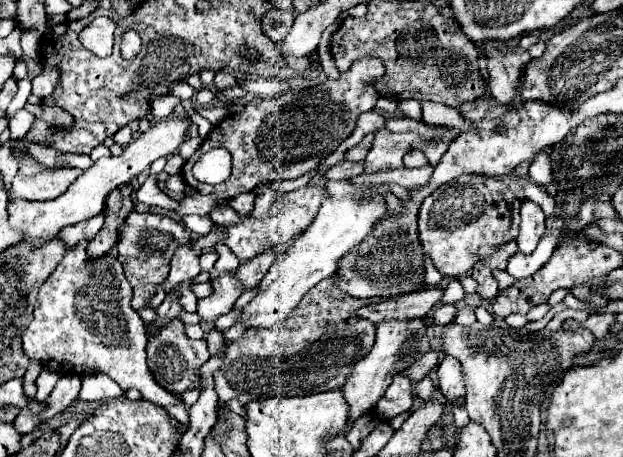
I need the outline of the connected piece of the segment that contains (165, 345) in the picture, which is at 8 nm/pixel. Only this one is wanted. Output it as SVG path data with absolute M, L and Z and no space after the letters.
M174 319L168 327L160 329L146 345L146 363L154 379L160 387L168 389L170 393L182 395L188 389L200 389L202 377L200 369L210 359L206 341L192 341L184 335L184 323L180 319Z

